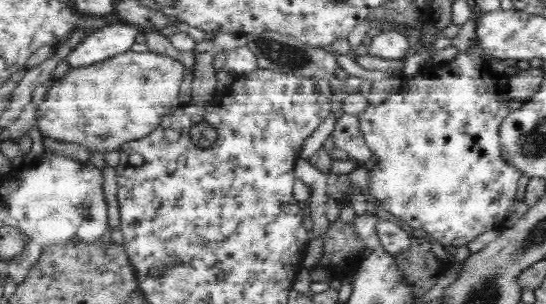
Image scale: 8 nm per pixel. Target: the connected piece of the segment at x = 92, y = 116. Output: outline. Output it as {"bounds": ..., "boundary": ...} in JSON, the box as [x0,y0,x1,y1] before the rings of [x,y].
{"bounds":[36,49,185,152],"boundary":[[[131,49],[94,65],[70,68],[63,78],[52,80],[48,85],[44,101],[37,105],[36,123],[44,137],[83,144],[89,152],[117,150],[123,143],[148,137],[161,119],[170,113],[170,108],[179,104],[184,75],[185,64],[180,60],[156,52],[134,52]]]}

